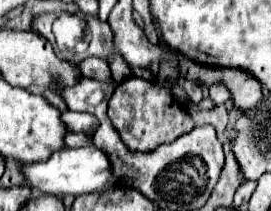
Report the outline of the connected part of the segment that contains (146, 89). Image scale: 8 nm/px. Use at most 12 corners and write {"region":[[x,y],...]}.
{"region":[[138,77],[116,87],[108,115],[132,151],[194,129],[164,87]]}

